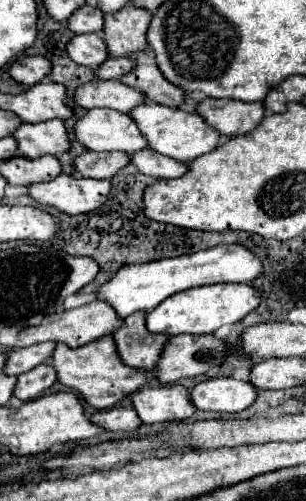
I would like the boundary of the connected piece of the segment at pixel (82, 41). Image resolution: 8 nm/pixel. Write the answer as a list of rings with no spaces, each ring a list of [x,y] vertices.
[[[94,33],[74,35],[66,45],[66,51],[78,65],[92,67],[92,69],[96,69],[108,57],[104,41]]]

